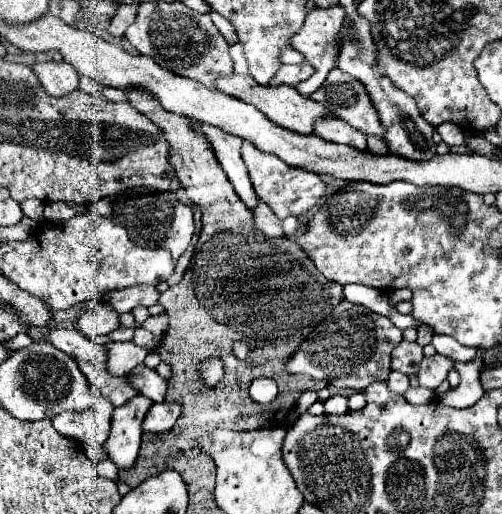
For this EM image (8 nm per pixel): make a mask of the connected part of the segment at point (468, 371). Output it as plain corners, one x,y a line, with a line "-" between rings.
475,348
477,350
476,360
467,363
460,363
457,366
457,372
461,374
461,384
457,388
447,390
445,394
439,396
443,406
451,406
451,408
469,408
473,406
483,394
485,390
479,384
479,375
481,366
483,365
483,354
485,348

